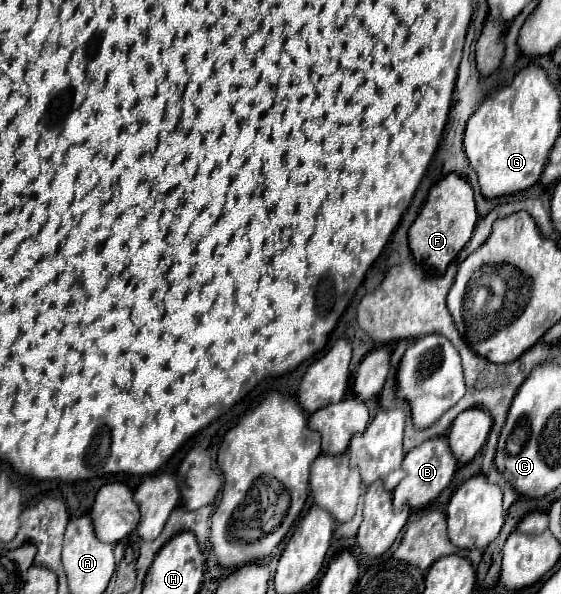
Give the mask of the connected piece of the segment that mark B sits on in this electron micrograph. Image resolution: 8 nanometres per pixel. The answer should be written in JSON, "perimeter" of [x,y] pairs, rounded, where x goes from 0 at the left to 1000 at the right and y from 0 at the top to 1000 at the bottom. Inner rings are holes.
{"perimeter":[[[774,737],[774,741],[756,744],[752,751],[742,751],[734,761],[727,761],[717,778],[717,791],[724,795],[724,801],[702,825],[702,855],[713,859],[713,855],[727,852],[731,859],[742,862],[742,859],[752,859],[763,848],[770,848],[784,835],[784,828],[802,815],[802,808],[813,795],[813,774],[806,771],[795,737]]]}

